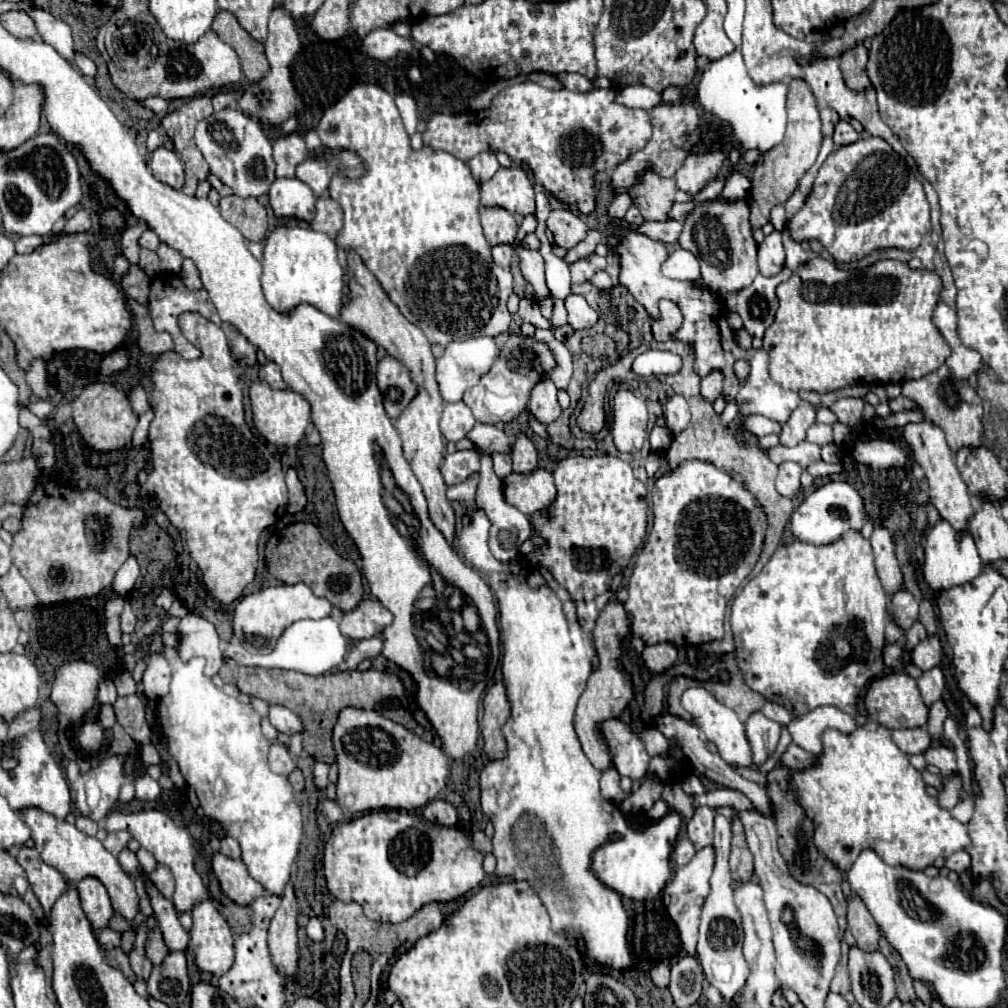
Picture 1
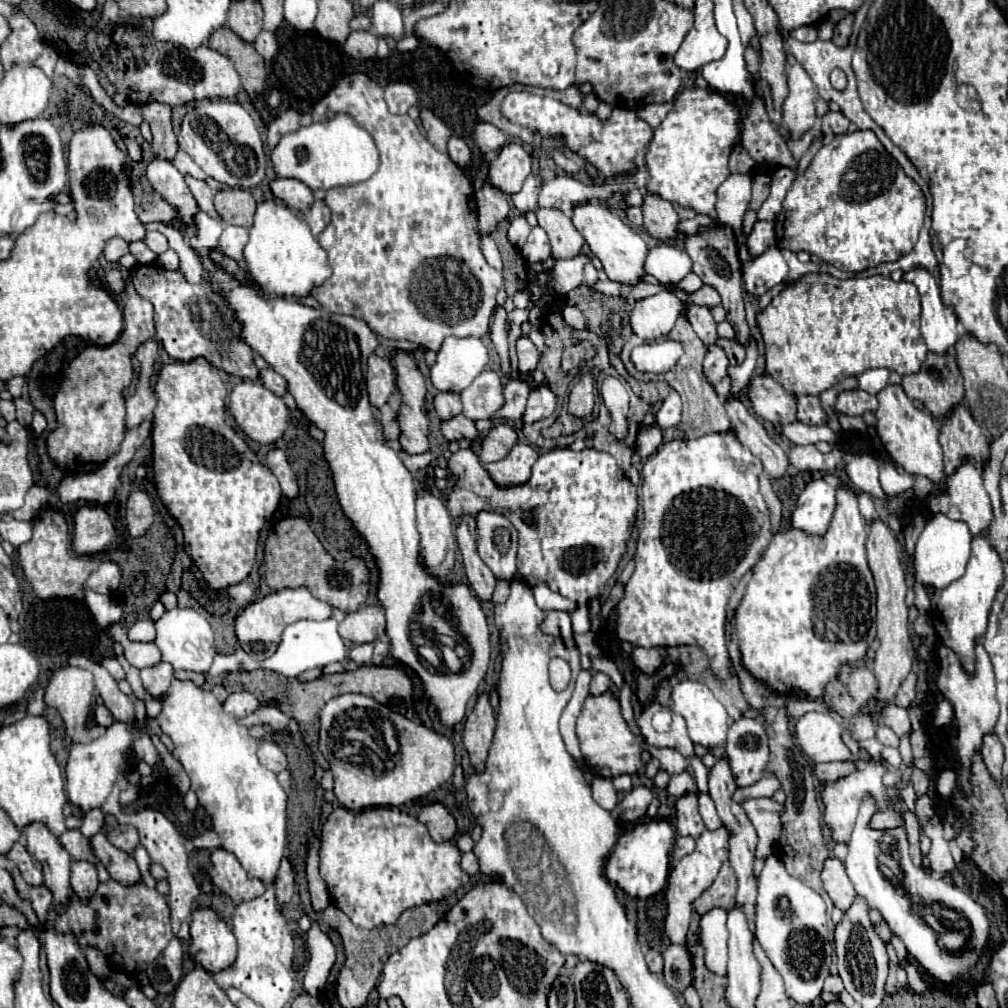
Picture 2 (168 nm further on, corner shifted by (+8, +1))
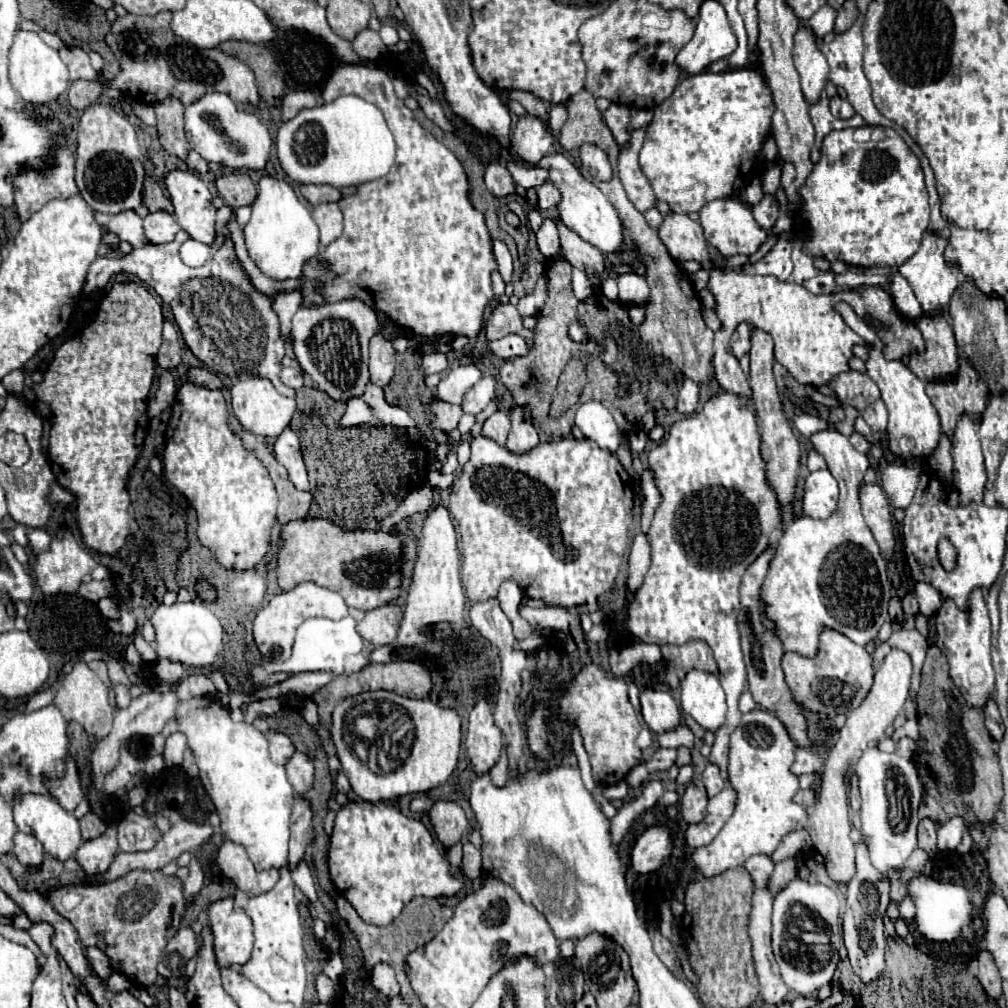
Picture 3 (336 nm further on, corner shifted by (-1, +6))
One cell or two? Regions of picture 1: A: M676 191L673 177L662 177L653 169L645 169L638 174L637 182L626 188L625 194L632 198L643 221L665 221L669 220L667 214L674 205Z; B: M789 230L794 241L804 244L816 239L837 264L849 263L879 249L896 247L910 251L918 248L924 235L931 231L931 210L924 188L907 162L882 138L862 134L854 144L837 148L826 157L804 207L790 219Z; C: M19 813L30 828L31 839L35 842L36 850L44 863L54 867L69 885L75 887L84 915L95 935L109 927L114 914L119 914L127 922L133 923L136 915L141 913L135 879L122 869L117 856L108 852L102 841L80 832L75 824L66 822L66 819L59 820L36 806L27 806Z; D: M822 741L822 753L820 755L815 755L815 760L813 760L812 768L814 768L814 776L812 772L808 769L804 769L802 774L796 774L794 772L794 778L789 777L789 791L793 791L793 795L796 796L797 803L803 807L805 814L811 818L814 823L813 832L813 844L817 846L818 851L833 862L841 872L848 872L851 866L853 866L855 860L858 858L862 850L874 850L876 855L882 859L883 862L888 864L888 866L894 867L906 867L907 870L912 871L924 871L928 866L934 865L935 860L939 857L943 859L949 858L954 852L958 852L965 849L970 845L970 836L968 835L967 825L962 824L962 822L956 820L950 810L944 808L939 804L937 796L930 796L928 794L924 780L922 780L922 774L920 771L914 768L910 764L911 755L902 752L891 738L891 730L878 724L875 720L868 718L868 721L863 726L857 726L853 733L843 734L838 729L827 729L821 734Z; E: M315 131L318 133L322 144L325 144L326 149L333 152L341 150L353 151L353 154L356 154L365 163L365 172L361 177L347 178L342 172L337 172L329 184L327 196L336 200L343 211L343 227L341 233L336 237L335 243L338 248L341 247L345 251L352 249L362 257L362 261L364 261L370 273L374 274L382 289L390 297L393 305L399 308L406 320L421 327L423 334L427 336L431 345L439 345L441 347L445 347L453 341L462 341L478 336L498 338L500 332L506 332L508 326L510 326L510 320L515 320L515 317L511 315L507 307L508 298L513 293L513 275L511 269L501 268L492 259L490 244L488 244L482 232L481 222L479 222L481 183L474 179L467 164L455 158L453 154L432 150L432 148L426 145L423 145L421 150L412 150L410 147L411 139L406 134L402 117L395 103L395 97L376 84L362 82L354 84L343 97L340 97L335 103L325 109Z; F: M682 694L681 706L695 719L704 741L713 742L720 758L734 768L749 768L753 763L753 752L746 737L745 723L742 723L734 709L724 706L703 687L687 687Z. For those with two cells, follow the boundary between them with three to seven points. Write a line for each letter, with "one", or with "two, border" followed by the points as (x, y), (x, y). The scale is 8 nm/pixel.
A: one
B: one
C: two, border (73, 885), (84, 877), (95, 877), (109, 895), (109, 900), (115, 913)
D: one
E: one
F: one

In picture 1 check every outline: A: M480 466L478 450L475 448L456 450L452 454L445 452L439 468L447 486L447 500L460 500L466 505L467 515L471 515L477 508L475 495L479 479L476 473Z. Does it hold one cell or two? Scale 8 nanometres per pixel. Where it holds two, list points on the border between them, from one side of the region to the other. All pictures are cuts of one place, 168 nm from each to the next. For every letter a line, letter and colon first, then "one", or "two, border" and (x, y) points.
A: two, border (475, 474), (472, 473), (464, 481), (447, 487)

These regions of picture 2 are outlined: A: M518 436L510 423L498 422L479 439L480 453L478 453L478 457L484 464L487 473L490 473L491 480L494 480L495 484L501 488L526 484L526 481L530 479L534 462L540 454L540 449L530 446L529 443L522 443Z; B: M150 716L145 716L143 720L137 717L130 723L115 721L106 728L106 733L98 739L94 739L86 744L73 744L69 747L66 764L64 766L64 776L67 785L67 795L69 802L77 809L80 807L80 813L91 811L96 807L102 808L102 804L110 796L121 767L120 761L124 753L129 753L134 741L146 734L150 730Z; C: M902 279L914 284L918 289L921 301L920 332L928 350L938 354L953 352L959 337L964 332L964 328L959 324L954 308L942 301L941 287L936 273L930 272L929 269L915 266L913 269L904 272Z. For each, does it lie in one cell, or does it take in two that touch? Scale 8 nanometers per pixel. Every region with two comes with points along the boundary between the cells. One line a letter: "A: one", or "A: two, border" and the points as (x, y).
A: two, border (519, 440), (499, 460), (484, 465)
B: one
C: one

